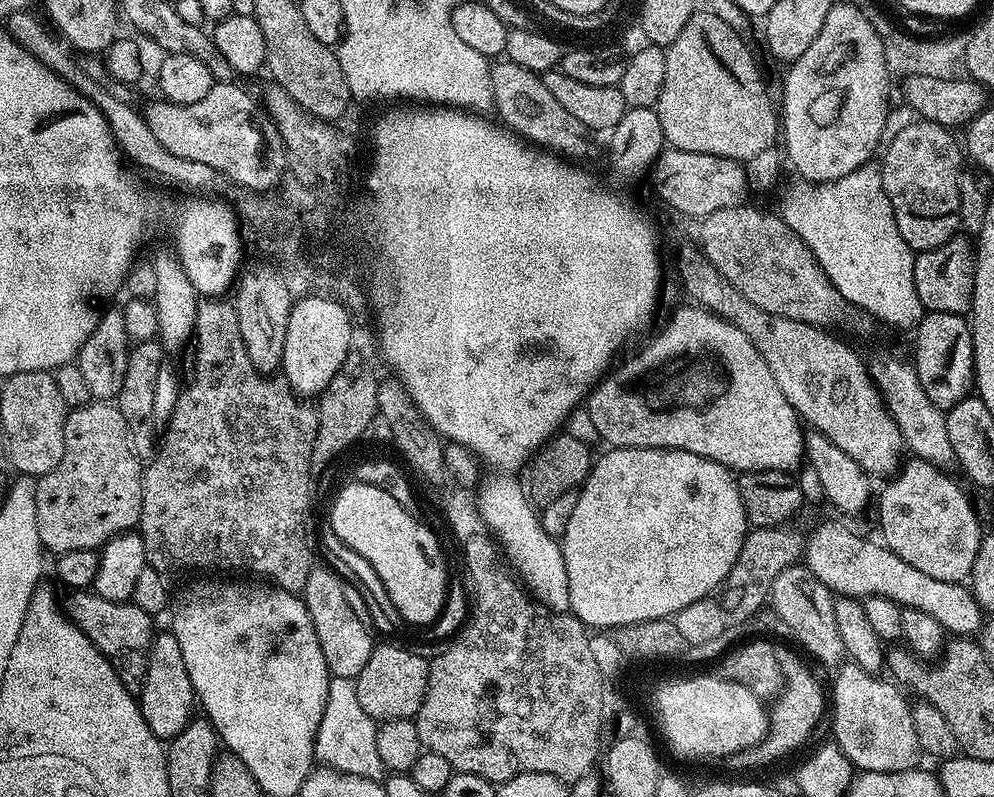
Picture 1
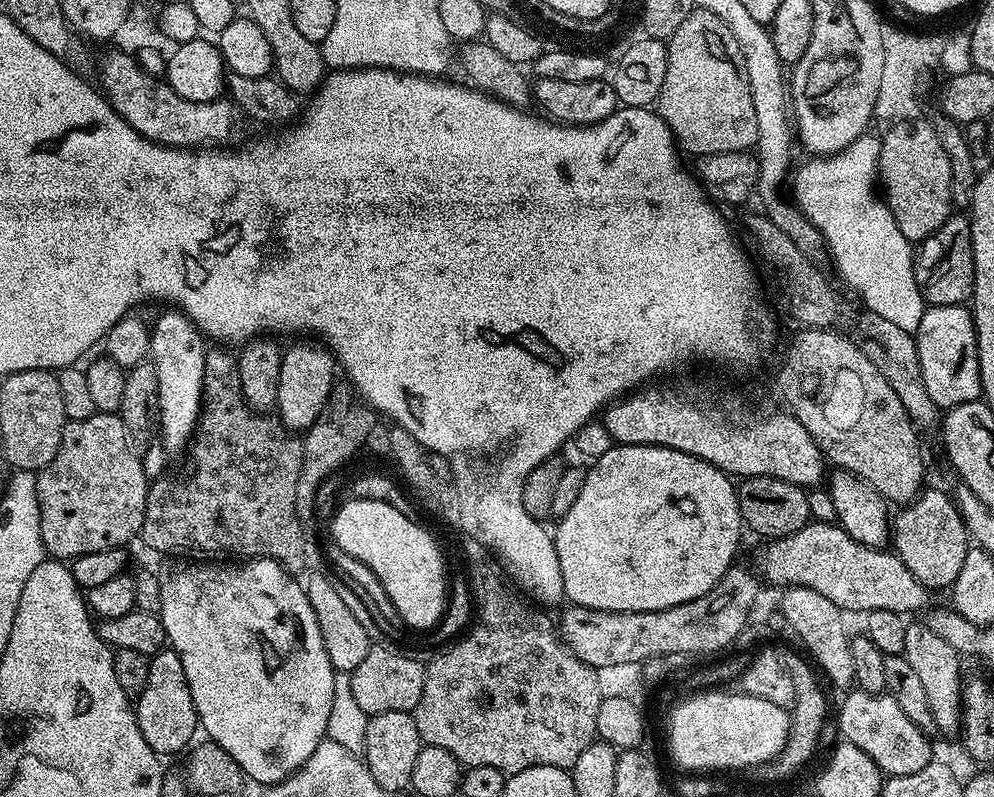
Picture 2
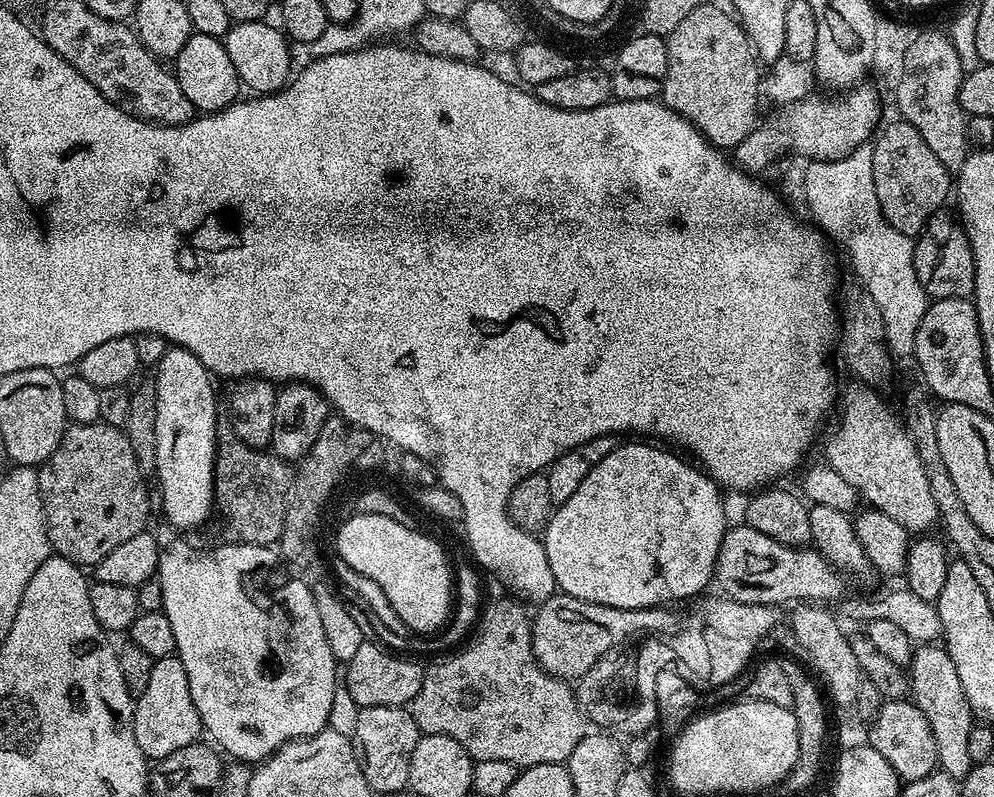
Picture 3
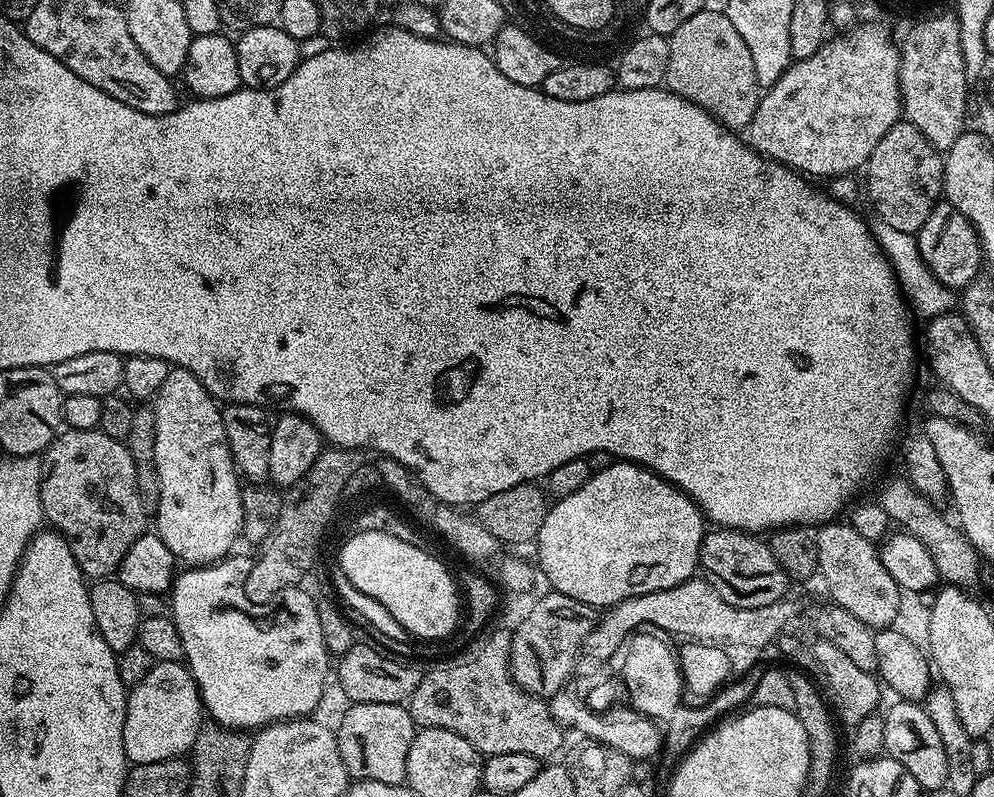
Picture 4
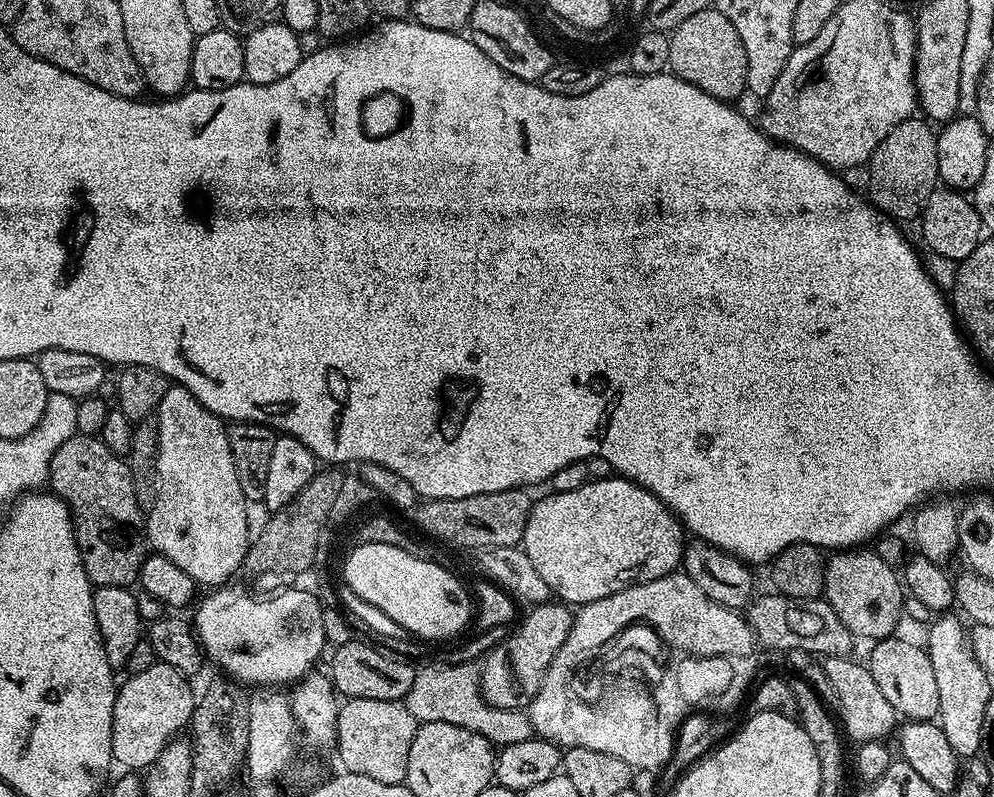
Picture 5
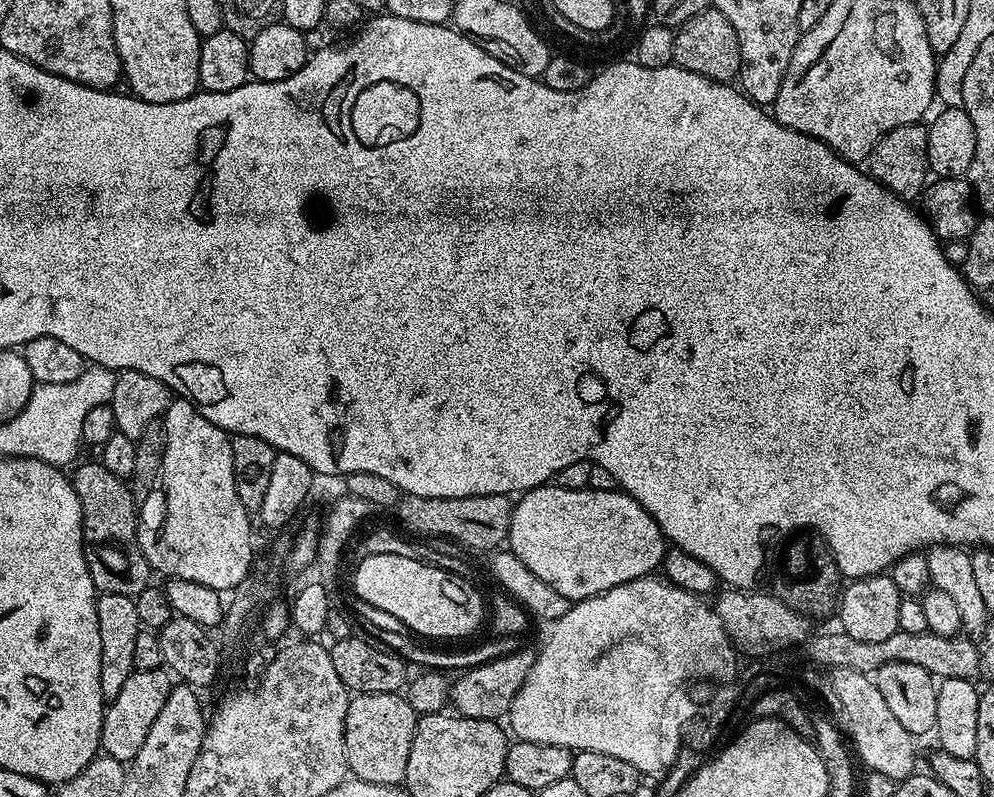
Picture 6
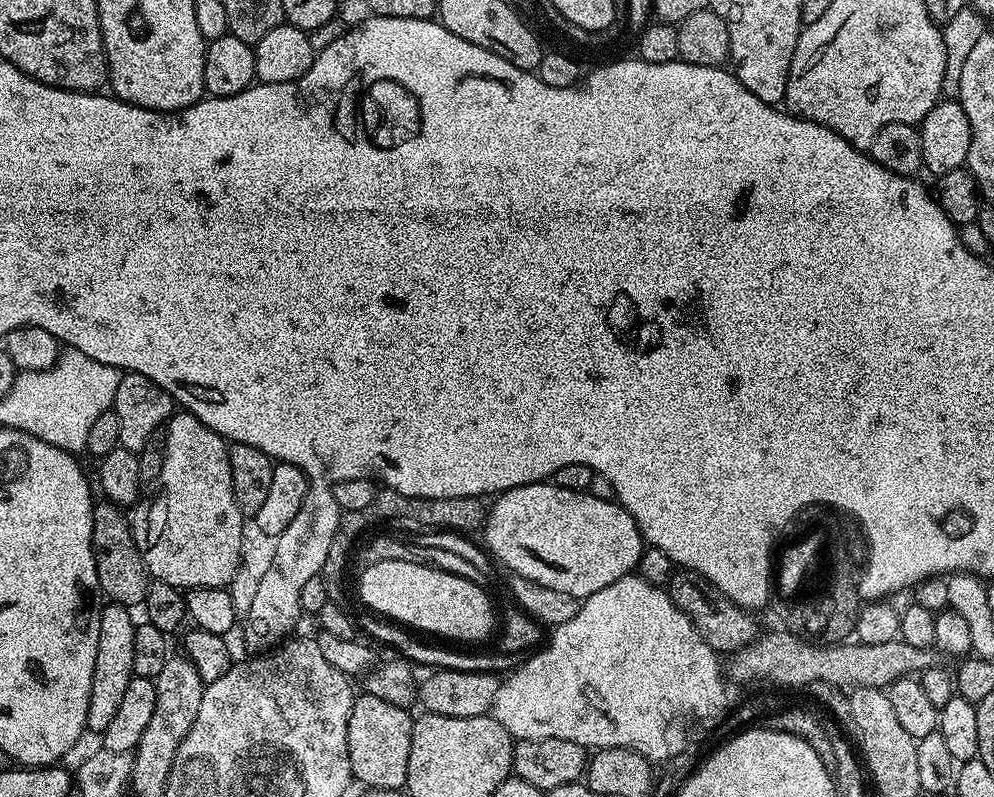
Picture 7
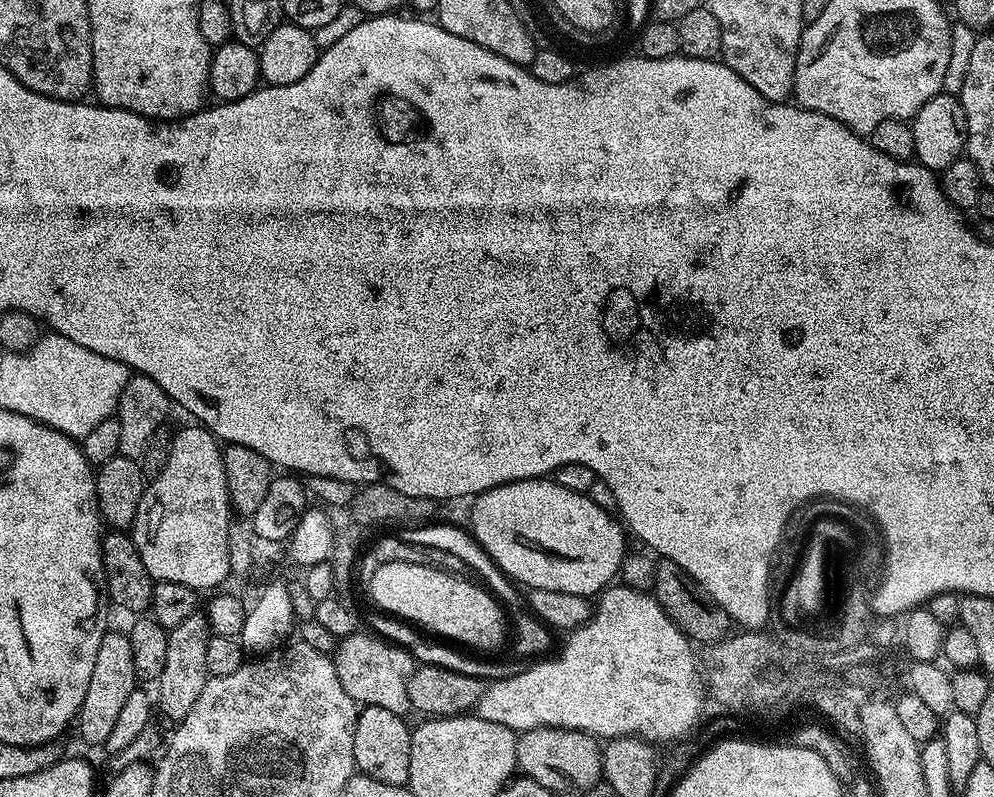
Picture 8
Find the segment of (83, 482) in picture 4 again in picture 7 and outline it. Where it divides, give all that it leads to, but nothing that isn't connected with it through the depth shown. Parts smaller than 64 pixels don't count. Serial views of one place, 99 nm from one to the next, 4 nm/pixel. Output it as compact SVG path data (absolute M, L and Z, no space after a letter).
M97 503L92 509L92 549L96 555L101 593L113 604L143 605L150 577L140 547L136 545L129 517L123 516L125 513L119 505L101 503Z

